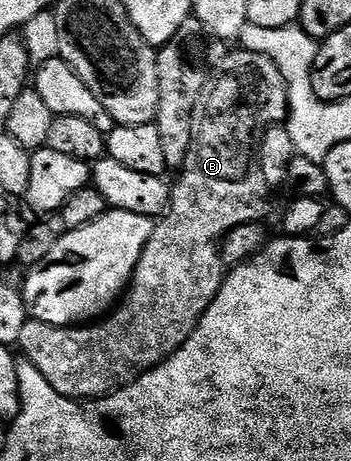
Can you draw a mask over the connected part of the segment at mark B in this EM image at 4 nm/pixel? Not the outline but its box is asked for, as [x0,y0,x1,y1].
[16,49,288,401]

